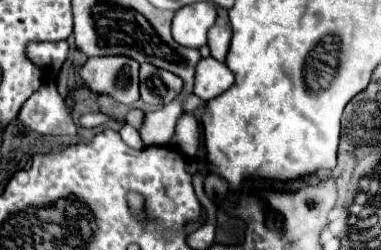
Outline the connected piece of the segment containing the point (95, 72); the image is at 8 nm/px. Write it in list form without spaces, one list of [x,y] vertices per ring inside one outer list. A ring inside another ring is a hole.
[[[121,56],[87,60],[79,70],[83,84],[99,96],[109,96],[121,104],[139,100],[139,64]]]

